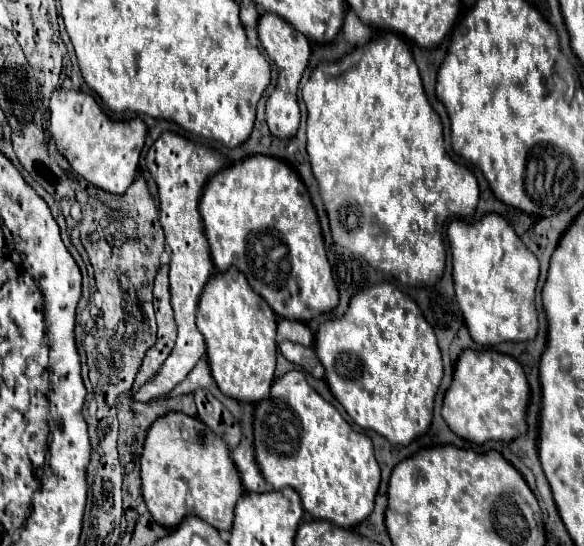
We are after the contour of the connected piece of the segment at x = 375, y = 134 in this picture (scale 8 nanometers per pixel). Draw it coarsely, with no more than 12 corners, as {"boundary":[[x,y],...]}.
{"boundary":[[390,31],[302,97],[336,245],[406,285],[446,267],[478,181]]}

